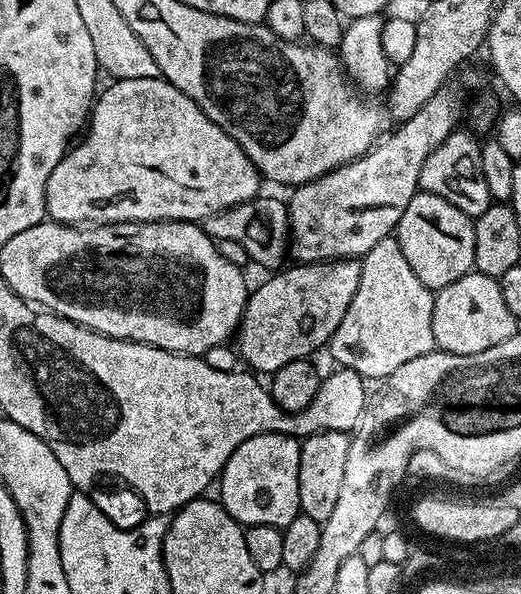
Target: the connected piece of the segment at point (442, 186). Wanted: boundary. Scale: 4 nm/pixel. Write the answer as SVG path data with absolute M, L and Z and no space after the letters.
M463 130L452 132L446 138L446 142L442 142L442 146L438 146L438 150L434 150L434 154L426 158L426 162L422 162L419 191L446 198L450 206L458 206L458 210L470 217L482 215L494 201L486 186L486 178L482 175L480 146L481 141L475 140L470 133Z

